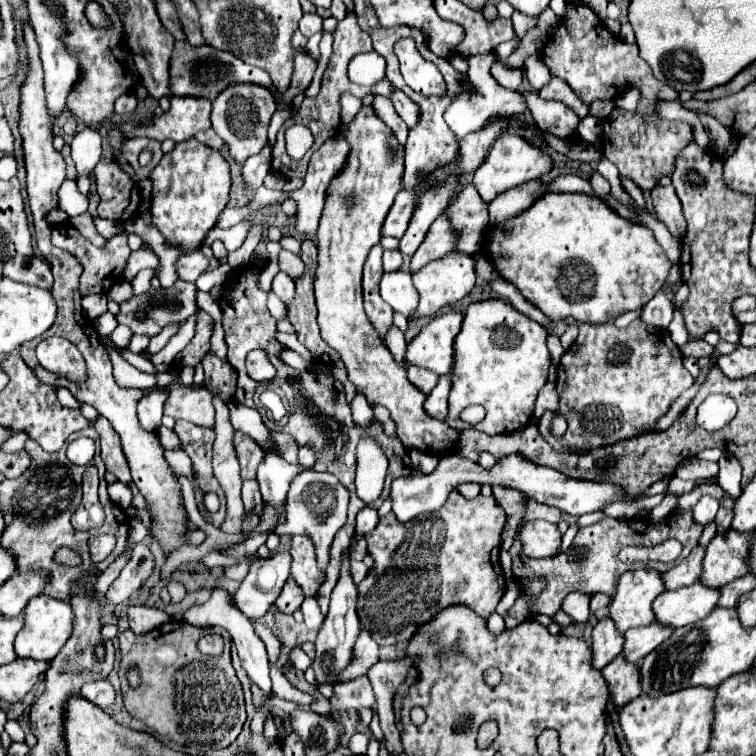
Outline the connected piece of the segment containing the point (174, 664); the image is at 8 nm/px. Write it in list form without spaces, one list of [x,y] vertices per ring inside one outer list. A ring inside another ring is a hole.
[[[171,621],[145,635],[125,631],[119,635],[119,641],[123,703],[135,719],[141,719],[161,737],[181,747],[197,743],[209,745],[211,749],[225,749],[237,739],[247,715],[241,683],[231,665],[229,633],[225,629],[201,629],[185,621]],[[209,633],[225,639],[225,649],[217,657],[203,655],[197,649],[197,641]],[[129,665],[137,665],[141,671],[141,685],[137,689],[131,689],[125,679]]]

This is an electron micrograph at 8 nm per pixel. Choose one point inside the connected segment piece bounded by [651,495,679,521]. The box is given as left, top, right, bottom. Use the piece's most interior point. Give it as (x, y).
(669, 503)

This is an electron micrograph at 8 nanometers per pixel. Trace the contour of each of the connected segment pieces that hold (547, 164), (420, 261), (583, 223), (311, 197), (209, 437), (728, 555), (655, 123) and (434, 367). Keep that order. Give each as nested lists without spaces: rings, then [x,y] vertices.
[[[501,133],[497,137],[497,141],[493,143],[487,161],[475,171],[473,175],[473,185],[479,191],[481,199],[491,203],[497,195],[501,195],[501,191],[507,191],[511,187],[517,187],[519,183],[531,181],[531,179],[539,179],[543,177],[547,171],[551,169],[551,159],[549,155],[545,155],[543,151],[539,151],[537,147],[529,145],[521,135],[509,135],[509,133]]]
[[[441,215],[433,221],[425,241],[419,245],[411,259],[411,271],[419,271],[423,265],[427,265],[433,259],[439,259],[441,255],[447,255],[457,245],[457,233],[453,231],[453,223],[447,215]]]
[[[547,193],[547,195],[539,197],[525,213],[517,215],[515,219],[509,219],[509,221],[501,223],[499,229],[501,229],[503,237],[493,237],[493,227],[489,229],[489,235],[487,235],[487,249],[489,249],[489,257],[491,257],[493,265],[497,267],[497,271],[501,273],[501,277],[505,281],[513,283],[523,293],[523,297],[527,301],[531,301],[535,307],[539,307],[551,321],[565,319],[567,315],[573,317],[579,323],[609,323],[609,321],[615,321],[623,313],[633,311],[637,307],[643,307],[661,289],[661,285],[667,279],[667,273],[671,269],[671,263],[669,263],[665,251],[661,251],[661,245],[653,239],[653,233],[647,227],[641,227],[641,225],[621,217],[603,199],[591,197],[591,195],[585,195],[585,193]]]
[[[341,133],[335,135],[333,139],[325,141],[313,155],[309,161],[309,169],[305,175],[305,185],[297,191],[291,193],[291,199],[297,203],[297,213],[295,213],[295,235],[301,239],[313,239],[319,227],[319,219],[321,219],[321,211],[323,211],[323,203],[325,203],[325,191],[329,187],[329,179],[333,175],[337,175],[337,171],[341,169],[341,163],[345,161],[345,155],[349,153],[349,145],[345,145],[345,139],[341,139]]]
[[[177,421],[175,433],[181,439],[183,451],[193,461],[193,471],[197,473],[197,485],[203,489],[203,493],[215,491],[221,499],[221,509],[217,513],[213,513],[213,525],[219,527],[225,519],[225,495],[223,495],[223,489],[211,471],[211,447],[215,441],[215,433],[213,433],[213,429],[197,427],[187,421]]]
[[[727,529],[717,533],[707,545],[707,553],[703,559],[701,583],[709,587],[723,587],[745,573],[749,573],[749,547],[755,531],[735,531]]]
[[[619,107],[611,111],[611,119],[603,121],[603,155],[617,165],[623,177],[633,179],[641,189],[651,191],[659,177],[671,175],[675,169],[675,159],[687,143],[693,143],[693,127],[689,123],[673,123],[659,119],[657,115],[645,117],[639,111],[625,111]]]
[[[445,313],[435,317],[421,333],[409,343],[405,361],[409,365],[421,365],[437,375],[445,375],[455,363],[455,337],[461,331],[463,313]]]

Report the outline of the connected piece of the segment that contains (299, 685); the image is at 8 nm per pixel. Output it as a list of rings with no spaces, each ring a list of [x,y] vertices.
[[[285,663],[285,665],[281,667],[281,671],[283,671],[283,675],[289,679],[289,683],[291,683],[295,689],[299,689],[299,691],[303,691],[303,693],[309,693],[311,697],[315,697],[315,695],[319,693],[319,691],[315,689],[315,685],[309,685],[309,683],[305,681],[303,671],[295,669],[291,663]]]

